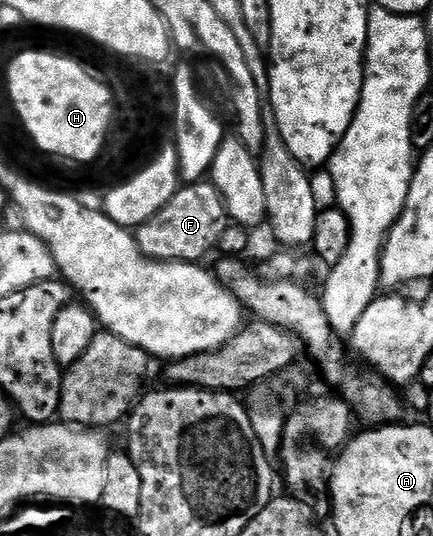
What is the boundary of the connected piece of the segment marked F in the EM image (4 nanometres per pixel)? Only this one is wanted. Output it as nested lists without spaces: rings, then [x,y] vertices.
[[[210,182],[185,183],[147,222],[135,229],[136,244],[151,260],[203,261],[208,251],[215,249],[222,238],[222,230],[229,226],[228,211],[222,194]]]

